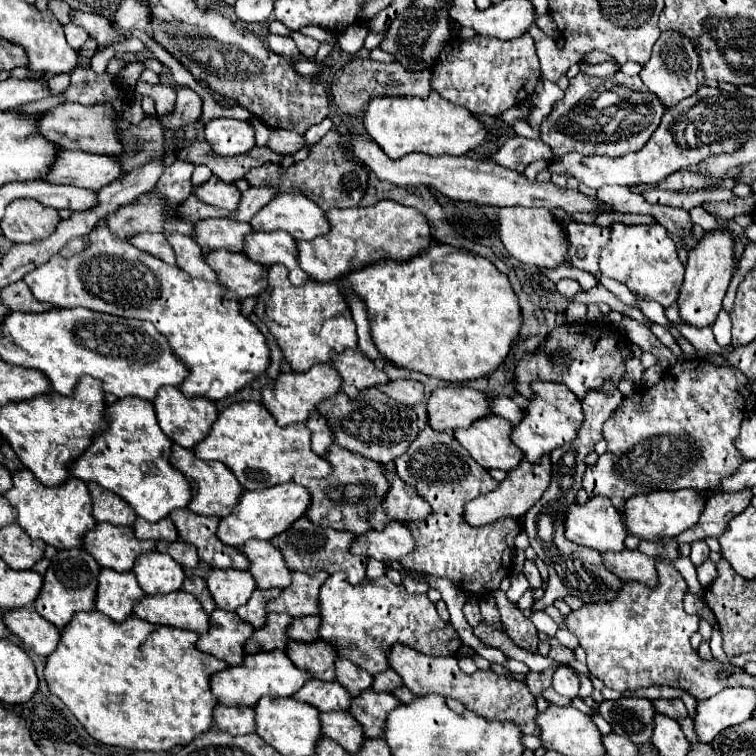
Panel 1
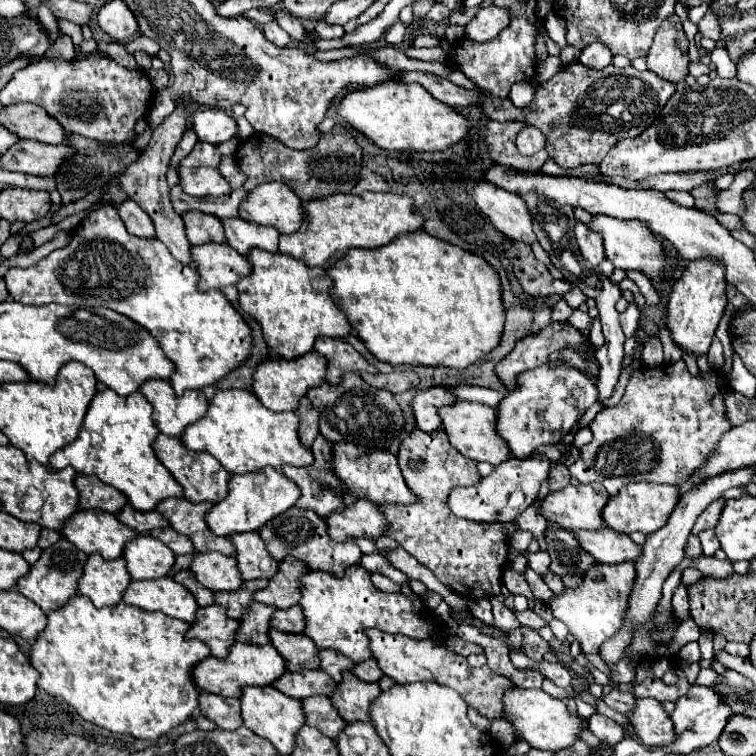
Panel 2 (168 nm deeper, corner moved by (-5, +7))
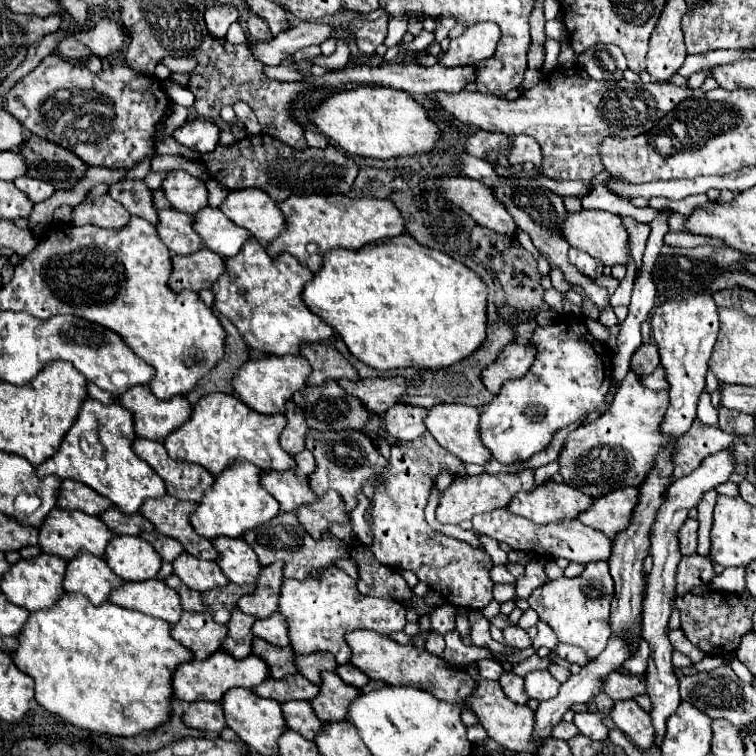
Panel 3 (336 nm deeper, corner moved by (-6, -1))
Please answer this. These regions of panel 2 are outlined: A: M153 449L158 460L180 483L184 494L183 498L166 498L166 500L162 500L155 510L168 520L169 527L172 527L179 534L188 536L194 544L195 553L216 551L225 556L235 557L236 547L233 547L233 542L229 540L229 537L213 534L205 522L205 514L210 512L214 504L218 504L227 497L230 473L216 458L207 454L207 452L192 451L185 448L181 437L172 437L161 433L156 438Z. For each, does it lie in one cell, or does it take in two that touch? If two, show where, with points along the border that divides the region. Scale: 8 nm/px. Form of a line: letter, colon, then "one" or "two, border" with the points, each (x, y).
A: two, border (184, 497), (192, 502), (207, 501), (213, 504)

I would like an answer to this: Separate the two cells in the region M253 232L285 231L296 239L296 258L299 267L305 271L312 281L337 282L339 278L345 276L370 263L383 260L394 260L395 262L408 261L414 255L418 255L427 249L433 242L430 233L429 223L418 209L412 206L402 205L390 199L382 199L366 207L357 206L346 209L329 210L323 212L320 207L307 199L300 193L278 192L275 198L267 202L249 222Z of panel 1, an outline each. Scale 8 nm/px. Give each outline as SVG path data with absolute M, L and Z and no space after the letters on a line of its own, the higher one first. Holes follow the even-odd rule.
M278 192L248 223L253 232L285 231L296 241L315 239L330 231L325 212L300 193Z
M382 199L366 207L357 206L346 209L329 210L325 212L330 231L315 239L296 241L296 258L299 267L305 271L312 281L337 282L345 276L370 263L383 260L394 260L395 262L408 261L414 255L418 255L427 249L433 242L430 233L429 223L418 209L412 206L402 205L390 199Z

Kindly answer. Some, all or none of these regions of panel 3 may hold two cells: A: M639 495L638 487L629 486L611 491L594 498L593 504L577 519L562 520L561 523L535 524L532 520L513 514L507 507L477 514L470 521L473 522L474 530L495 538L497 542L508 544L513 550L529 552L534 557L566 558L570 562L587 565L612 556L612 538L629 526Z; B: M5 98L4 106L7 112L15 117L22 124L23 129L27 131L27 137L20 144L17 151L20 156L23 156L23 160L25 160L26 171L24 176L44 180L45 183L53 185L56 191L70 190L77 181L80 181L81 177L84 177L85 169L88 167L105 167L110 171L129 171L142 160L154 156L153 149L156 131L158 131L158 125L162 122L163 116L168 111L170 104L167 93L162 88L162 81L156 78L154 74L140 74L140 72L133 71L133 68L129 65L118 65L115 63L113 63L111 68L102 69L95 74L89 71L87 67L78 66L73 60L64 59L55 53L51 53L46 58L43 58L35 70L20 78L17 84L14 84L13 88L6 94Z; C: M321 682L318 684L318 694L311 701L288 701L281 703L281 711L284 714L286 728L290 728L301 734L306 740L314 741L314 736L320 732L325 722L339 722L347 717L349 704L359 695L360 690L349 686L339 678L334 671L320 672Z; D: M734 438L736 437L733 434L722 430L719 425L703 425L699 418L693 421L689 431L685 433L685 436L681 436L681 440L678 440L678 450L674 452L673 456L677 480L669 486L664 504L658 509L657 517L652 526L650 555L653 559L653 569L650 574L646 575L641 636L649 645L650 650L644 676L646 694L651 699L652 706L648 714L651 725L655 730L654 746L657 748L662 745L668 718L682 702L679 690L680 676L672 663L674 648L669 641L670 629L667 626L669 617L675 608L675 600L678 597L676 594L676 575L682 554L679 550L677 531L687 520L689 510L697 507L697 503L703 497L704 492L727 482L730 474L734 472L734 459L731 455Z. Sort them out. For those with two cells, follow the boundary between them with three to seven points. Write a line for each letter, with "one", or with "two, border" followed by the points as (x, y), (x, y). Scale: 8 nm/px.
A: two, border (575, 519), (579, 519), (598, 531), (602, 531), (611, 539)
B: two, border (27, 134), (38, 135), (65, 147), (88, 166)
C: two, border (310, 701), (313, 713), (324, 722)
D: two, border (730, 449), (727, 448), (709, 455), (694, 470), (677, 478)

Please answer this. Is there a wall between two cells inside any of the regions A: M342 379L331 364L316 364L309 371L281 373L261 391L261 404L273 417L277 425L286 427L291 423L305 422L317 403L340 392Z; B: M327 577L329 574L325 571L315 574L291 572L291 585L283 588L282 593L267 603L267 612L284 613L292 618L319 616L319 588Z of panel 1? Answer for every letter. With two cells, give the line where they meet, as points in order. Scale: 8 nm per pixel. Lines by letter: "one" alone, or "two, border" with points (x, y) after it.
A: one
B: one

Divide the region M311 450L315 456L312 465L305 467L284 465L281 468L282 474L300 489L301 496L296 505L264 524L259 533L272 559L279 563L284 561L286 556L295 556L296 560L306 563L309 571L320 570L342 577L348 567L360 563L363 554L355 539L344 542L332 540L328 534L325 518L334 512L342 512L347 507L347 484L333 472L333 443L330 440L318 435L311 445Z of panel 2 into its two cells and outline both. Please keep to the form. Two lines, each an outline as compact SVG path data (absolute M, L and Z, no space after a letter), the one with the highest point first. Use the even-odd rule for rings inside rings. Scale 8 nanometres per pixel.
M318 435L311 445L315 459L312 465L305 467L290 467L284 465L281 468L282 474L297 484L301 496L296 505L298 508L312 510L322 518L330 516L334 512L342 512L347 507L347 484L333 472L333 443L326 437Z
M295 505L264 524L264 527L259 529L259 533L272 559L281 563L286 556L295 556L296 560L306 563L309 571L320 570L336 577L344 576L345 570L360 563L363 556L355 539L344 542L332 540L328 534L325 518L318 516L312 510L298 508Z

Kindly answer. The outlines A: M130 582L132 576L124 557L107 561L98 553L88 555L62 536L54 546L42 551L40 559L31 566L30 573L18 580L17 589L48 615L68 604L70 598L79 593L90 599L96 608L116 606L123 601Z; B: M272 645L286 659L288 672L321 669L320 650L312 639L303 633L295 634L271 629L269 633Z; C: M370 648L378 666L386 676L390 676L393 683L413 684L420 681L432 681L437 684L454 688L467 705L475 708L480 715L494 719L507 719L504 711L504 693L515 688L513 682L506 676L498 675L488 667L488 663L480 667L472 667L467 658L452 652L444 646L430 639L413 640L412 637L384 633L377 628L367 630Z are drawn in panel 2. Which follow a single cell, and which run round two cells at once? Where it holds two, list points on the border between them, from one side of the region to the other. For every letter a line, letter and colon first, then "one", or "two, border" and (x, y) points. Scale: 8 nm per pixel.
A: two, border (89, 555), (83, 564), (83, 573), (77, 582), (79, 592)
B: one
C: one

